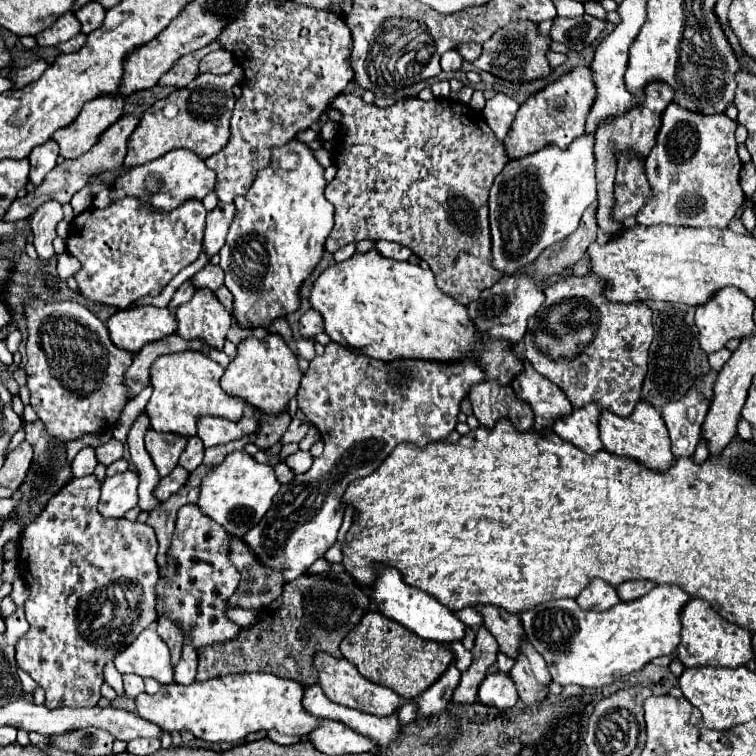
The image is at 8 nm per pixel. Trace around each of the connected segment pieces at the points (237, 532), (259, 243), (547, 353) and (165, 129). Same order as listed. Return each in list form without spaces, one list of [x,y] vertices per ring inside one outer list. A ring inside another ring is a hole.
[[[230,452],[224,462],[216,464],[200,482],[198,506],[202,514],[224,526],[224,530],[232,536],[244,536],[252,526],[260,522],[260,518],[272,506],[272,498],[276,496],[280,484],[274,476],[274,468],[270,464],[258,464],[246,452]]]
[[[292,140],[280,148],[272,148],[272,160],[270,160],[270,166],[260,170],[248,190],[246,196],[242,198],[234,198],[234,206],[236,206],[236,214],[234,214],[234,220],[230,224],[230,230],[228,230],[228,236],[226,236],[226,244],[222,246],[220,250],[220,268],[224,270],[224,286],[232,292],[234,296],[234,310],[232,310],[232,318],[236,320],[236,324],[240,328],[268,328],[276,318],[284,318],[288,314],[292,314],[298,306],[300,306],[300,286],[302,282],[312,274],[312,270],[318,266],[322,254],[324,254],[324,242],[334,226],[334,206],[326,200],[324,196],[324,188],[326,188],[326,180],[324,180],[324,168],[316,162],[314,158],[314,152],[298,142],[298,140]]]
[[[596,274],[566,276],[544,290],[546,300],[540,310],[528,320],[524,334],[524,358],[536,368],[538,374],[564,390],[574,408],[594,402],[600,410],[610,410],[618,416],[630,416],[640,402],[642,380],[648,366],[648,348],[654,338],[652,310],[644,302],[616,304],[604,298],[604,280]]]
[[[200,74],[194,82],[196,82],[196,86],[186,86],[182,90],[176,90],[166,100],[154,102],[144,112],[144,116],[140,118],[140,124],[136,126],[136,130],[132,132],[130,142],[128,142],[128,154],[124,158],[126,168],[150,162],[176,148],[188,148],[188,150],[196,152],[200,158],[208,158],[228,144],[228,138],[230,138],[228,124],[230,124],[234,102],[236,102],[232,88],[236,84],[232,84],[228,74],[224,74],[224,76]],[[168,102],[180,104],[178,116],[172,120],[164,118],[164,114],[162,114],[162,108]]]

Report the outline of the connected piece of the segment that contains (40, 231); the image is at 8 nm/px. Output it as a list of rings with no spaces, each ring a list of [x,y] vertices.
[[[46,202],[40,206],[32,216],[32,236],[34,236],[34,248],[38,252],[40,262],[48,262],[54,256],[52,240],[56,238],[56,224],[62,220],[62,204],[58,202]]]

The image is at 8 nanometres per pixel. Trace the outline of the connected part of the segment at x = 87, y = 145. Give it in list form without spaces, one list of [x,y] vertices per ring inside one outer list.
[[[104,96],[88,102],[76,122],[72,122],[66,128],[60,128],[56,134],[52,134],[52,140],[58,142],[60,156],[62,158],[78,158],[84,152],[88,152],[102,132],[110,128],[120,116],[124,108],[122,96]]]

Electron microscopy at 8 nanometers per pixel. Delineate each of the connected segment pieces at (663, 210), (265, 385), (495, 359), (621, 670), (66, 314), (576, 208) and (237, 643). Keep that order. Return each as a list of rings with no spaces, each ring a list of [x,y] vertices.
[[[670,104],[662,114],[656,146],[646,158],[646,178],[652,198],[636,214],[636,222],[640,226],[670,224],[726,228],[744,202],[744,192],[738,182],[742,162],[736,154],[734,130],[736,122],[726,114],[702,116],[686,112],[678,104]]]
[[[270,334],[266,340],[256,340],[254,336],[250,336],[238,346],[238,354],[226,368],[220,386],[226,394],[242,398],[246,404],[254,406],[256,410],[270,416],[278,416],[286,410],[288,402],[296,396],[302,376],[304,374],[298,368],[296,356],[278,334]]]
[[[370,250],[368,254],[354,254],[350,260],[324,270],[312,288],[310,304],[322,314],[326,334],[334,342],[342,344],[348,350],[358,350],[372,360],[392,362],[404,358],[430,360],[440,364],[476,360],[478,366],[484,370],[484,380],[498,380],[502,386],[512,384],[512,378],[516,378],[516,374],[520,374],[520,370],[524,368],[524,360],[516,356],[512,344],[480,332],[474,322],[470,322],[468,308],[436,286],[432,270],[422,270],[418,264],[398,262],[384,256],[380,258],[376,250]]]
[[[658,584],[642,598],[632,602],[618,602],[614,608],[606,612],[580,610],[576,600],[564,598],[564,600],[544,602],[528,612],[520,612],[518,616],[522,620],[522,626],[526,626],[526,636],[530,644],[546,660],[554,682],[562,686],[578,684],[584,688],[600,688],[600,686],[612,684],[614,680],[626,674],[642,670],[648,662],[652,662],[658,656],[674,654],[676,646],[680,644],[680,630],[682,630],[680,614],[682,614],[682,608],[688,604],[688,600],[690,600],[690,594],[686,594],[680,586]]]
[[[32,300],[26,308],[28,320],[28,342],[26,342],[26,374],[28,374],[28,390],[30,390],[30,406],[44,422],[46,430],[64,442],[82,438],[90,432],[100,432],[106,424],[114,426],[124,410],[126,386],[122,384],[122,376],[126,368],[132,364],[132,354],[120,350],[112,344],[108,328],[102,320],[98,320],[86,306],[76,302],[40,302]]]
[[[594,136],[576,138],[570,148],[560,150],[558,146],[546,146],[520,160],[510,160],[504,170],[496,176],[490,188],[490,234],[492,234],[492,266],[502,274],[514,274],[522,266],[532,264],[538,254],[554,242],[570,236],[584,210],[596,202],[596,178],[594,178]]]
[[[300,576],[292,582],[288,582],[282,590],[282,594],[270,602],[266,608],[260,610],[258,622],[250,628],[250,630],[242,630],[240,636],[232,642],[224,642],[224,644],[216,644],[216,646],[208,646],[202,650],[200,662],[198,662],[198,682],[210,680],[210,678],[218,678],[218,676],[228,676],[228,674],[238,674],[238,672],[268,672],[280,678],[290,678],[296,680],[304,686],[308,684],[316,684],[318,682],[318,672],[312,664],[314,654],[318,652],[326,652],[334,658],[342,658],[340,654],[340,642],[342,638],[362,620],[362,616],[368,612],[370,606],[370,598],[366,596],[366,592],[356,586],[354,582],[346,582],[340,584],[336,580],[330,578],[322,578],[322,576]]]

